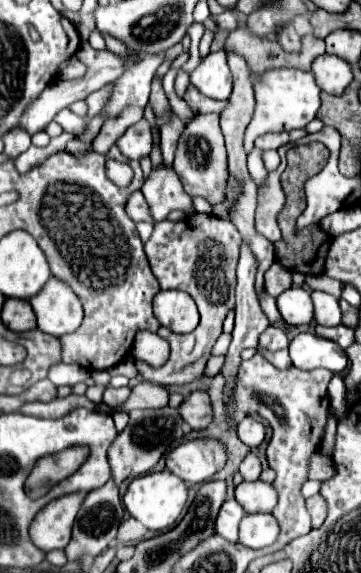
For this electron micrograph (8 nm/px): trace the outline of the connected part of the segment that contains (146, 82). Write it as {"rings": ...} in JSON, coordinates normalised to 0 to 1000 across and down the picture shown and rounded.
{"rings":[[[457,92],[410,94],[355,119],[321,143],[316,143],[316,161],[310,171],[294,178],[283,199],[294,206],[321,206],[338,188],[349,185],[404,185],[410,168],[416,168],[416,136],[432,129],[432,119],[449,112]]]}

